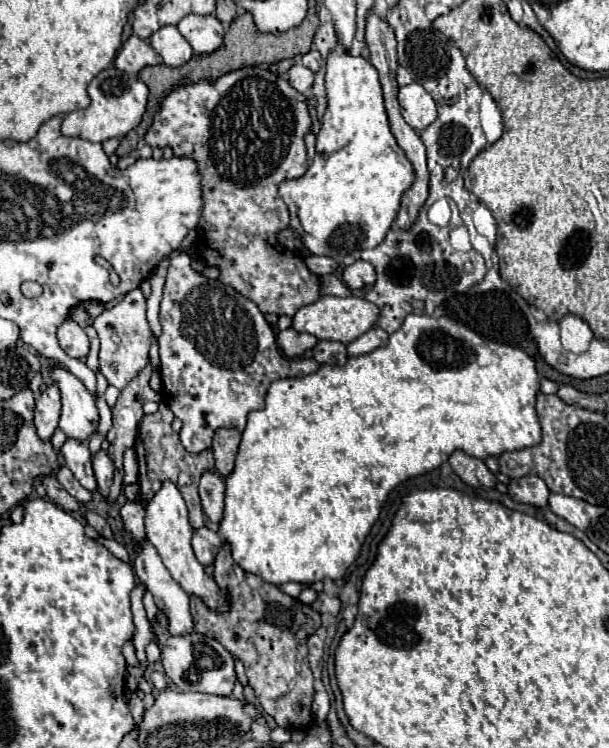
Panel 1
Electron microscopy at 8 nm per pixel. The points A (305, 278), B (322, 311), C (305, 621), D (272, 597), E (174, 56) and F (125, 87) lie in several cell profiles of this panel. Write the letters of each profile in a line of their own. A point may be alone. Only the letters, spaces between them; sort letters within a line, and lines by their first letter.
A
B
C D
E
F

